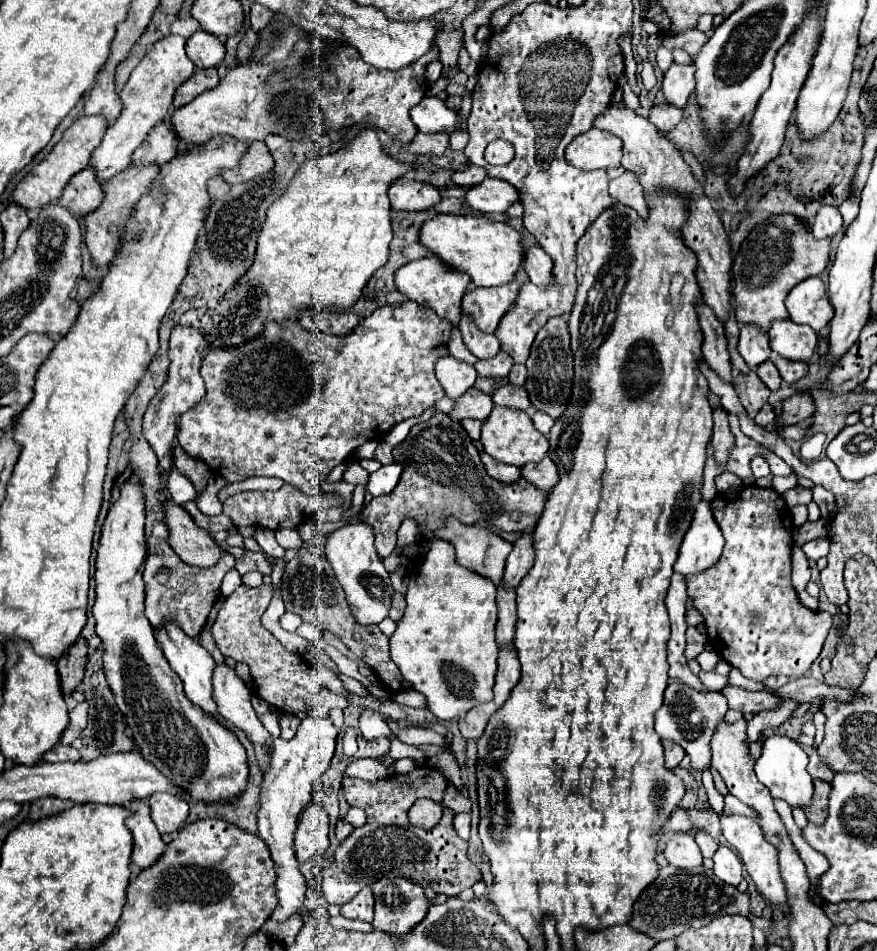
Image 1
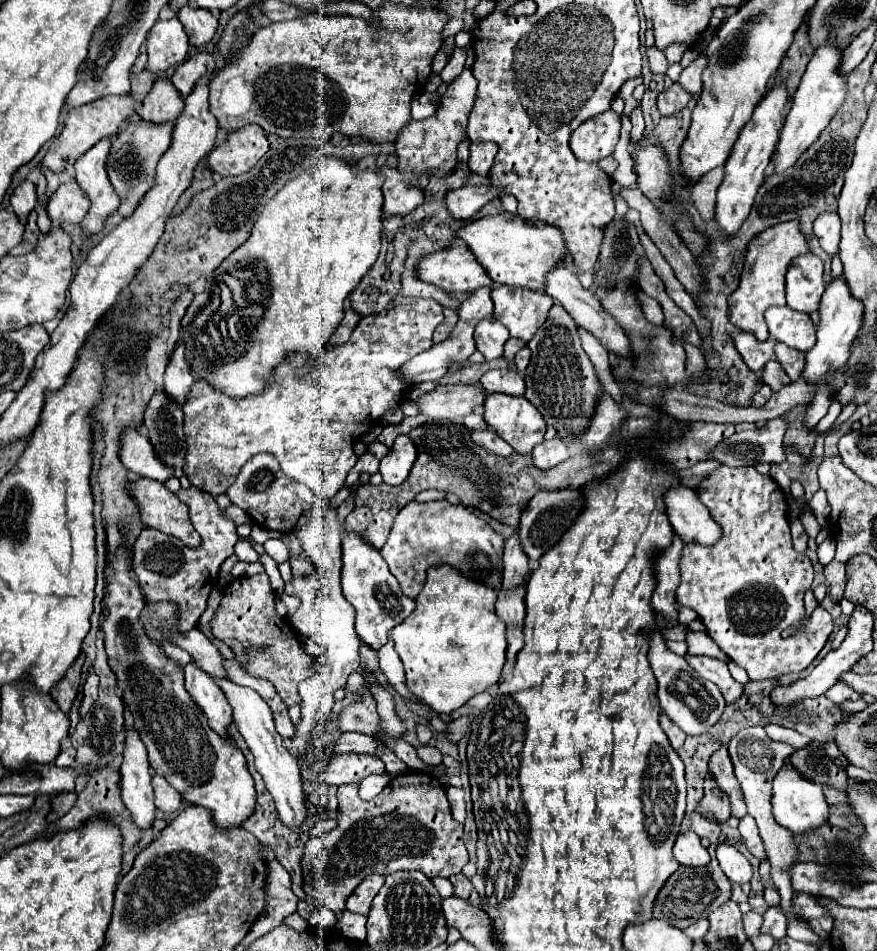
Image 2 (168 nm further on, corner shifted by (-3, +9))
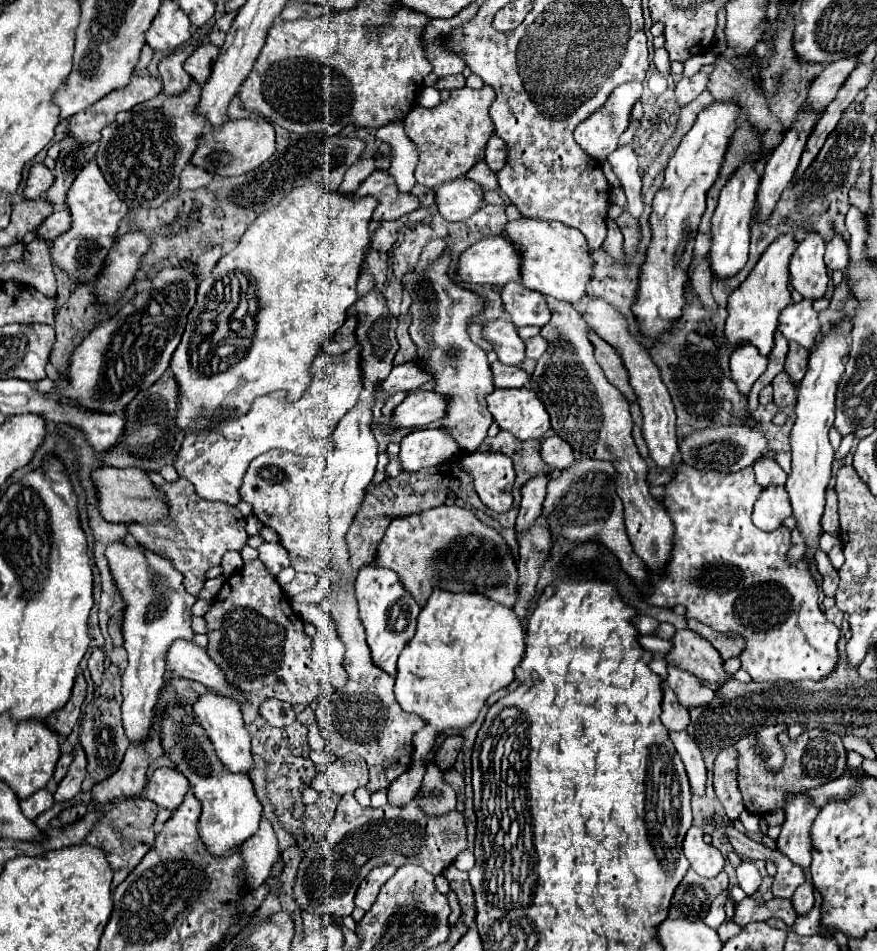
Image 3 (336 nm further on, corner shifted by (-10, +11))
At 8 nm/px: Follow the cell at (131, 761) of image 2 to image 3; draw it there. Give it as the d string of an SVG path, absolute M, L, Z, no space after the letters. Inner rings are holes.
M125 543L109 545L105 555L115 585L127 603L123 615L123 647L129 653L129 665L123 673L123 729L131 743L145 743L151 735L153 709L165 683L167 649L177 639L193 641L191 607L197 599L183 589L183 575L179 575L165 557L153 555L139 545L129 547Z

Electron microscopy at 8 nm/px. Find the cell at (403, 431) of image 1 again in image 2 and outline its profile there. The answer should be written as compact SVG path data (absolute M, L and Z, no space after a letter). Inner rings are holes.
M398 435L390 453L380 461L380 473L384 483L400 485L408 479L412 463L416 461L416 445L408 435Z

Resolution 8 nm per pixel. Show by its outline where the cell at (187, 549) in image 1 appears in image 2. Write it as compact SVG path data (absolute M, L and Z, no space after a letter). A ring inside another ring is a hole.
M136 479L130 481L126 489L136 501L140 511L140 521L146 527L178 537L188 547L200 545L200 535L190 523L188 507L174 493L170 493L160 481Z

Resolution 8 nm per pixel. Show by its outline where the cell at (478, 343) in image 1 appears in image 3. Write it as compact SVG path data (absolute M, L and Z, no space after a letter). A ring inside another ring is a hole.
M491 319L483 323L483 339L489 341L505 365L517 365L525 359L525 343L519 339L517 329L511 321L503 319Z

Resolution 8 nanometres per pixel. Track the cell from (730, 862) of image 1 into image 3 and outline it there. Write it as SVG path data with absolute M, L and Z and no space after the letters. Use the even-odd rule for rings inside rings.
M741 861L739 865L737 865L737 885L747 893L747 895L751 895L751 893L755 893L757 889L759 889L759 885L761 885L761 875L759 875L759 871L757 871L757 867L751 863L751 861Z

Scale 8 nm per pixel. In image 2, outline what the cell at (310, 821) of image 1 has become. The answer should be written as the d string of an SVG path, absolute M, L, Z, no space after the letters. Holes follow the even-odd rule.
M212 677L212 679L216 681L216 685L220 685L220 689L224 691L224 695L226 695L226 699L228 699L228 703L232 705L234 721L236 721L236 725L238 725L238 729L240 729L244 741L248 743L250 753L254 755L256 769L258 769L258 773L262 775L262 779L264 779L264 783L266 783L266 789L272 793L272 797L274 797L274 801L276 801L276 807L278 807L280 819L282 819L288 827L298 829L298 827L302 825L302 821L306 819L306 815L308 815L308 809L306 809L306 795L304 795L304 791L302 791L302 777L300 777L300 769L298 769L296 759L294 759L294 757L290 755L290 751L286 749L284 739L276 733L276 727L274 727L274 721L272 721L270 707L268 707L266 701L264 701L254 689L250 689L250 687L236 685L236 683L232 683L230 679L216 679L216 677Z

